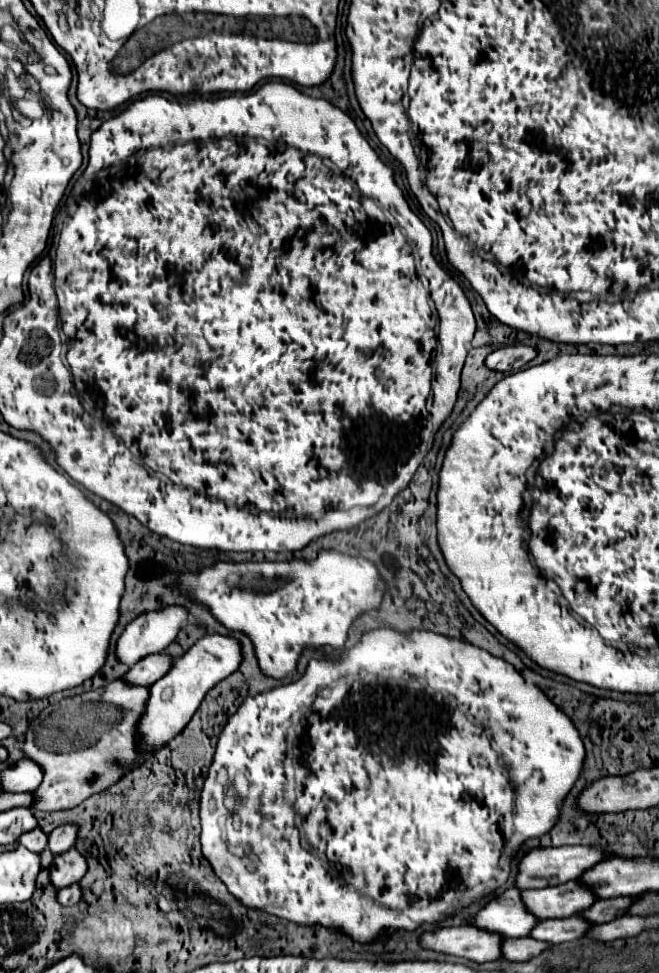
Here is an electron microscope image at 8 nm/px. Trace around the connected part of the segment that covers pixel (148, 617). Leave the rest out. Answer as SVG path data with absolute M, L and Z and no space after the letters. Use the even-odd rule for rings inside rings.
M171 604L147 614L141 614L127 624L117 640L117 658L133 666L143 656L163 652L179 634L181 624L187 622L189 610L179 604Z

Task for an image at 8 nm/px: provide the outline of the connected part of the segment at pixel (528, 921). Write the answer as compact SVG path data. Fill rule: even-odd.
M519 888L505 890L471 920L473 926L499 932L507 938L523 938L531 934L531 926L537 926L539 922L541 920L523 906Z

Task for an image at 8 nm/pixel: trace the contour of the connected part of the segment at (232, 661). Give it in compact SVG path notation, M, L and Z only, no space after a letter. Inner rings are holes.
M217 632L199 638L171 666L171 670L151 686L147 712L139 724L139 750L157 750L159 746L175 738L183 730L183 726L187 726L187 722L193 718L207 690L211 690L215 682L221 682L223 678L233 674L239 668L241 660L243 660L243 652L241 652L241 642L237 638L223 636Z

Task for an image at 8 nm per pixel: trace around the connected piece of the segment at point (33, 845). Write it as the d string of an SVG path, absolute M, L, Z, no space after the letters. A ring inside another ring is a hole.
M35 828L35 830L31 830L31 832L25 832L25 834L19 838L19 844L25 846L27 850L31 850L31 852L41 854L41 852L47 848L47 838L49 838L49 836L43 834L43 830Z

